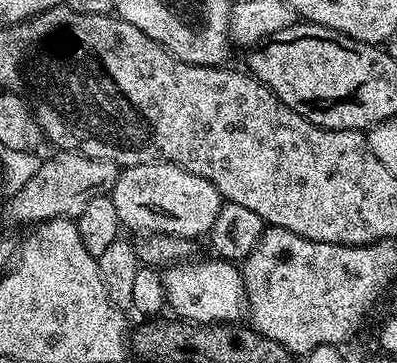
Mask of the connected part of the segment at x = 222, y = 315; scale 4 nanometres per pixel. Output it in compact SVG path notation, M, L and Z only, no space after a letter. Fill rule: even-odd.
M210 258L211 260L192 259L190 262L173 264L162 273L166 303L174 315L192 324L235 324L248 315L247 287L243 285L242 271L232 261Z

